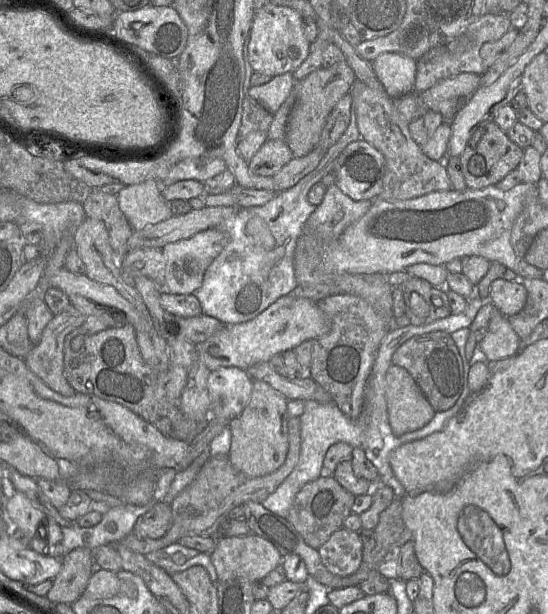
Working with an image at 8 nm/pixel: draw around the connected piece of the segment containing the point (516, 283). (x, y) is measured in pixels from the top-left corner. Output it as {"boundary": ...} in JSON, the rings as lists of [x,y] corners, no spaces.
{"boundary":[[[496,279],[490,285],[490,302],[506,317],[520,312],[527,301],[527,290],[521,280]]]}

